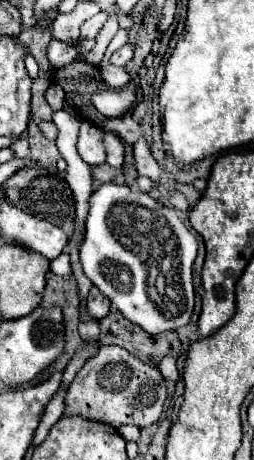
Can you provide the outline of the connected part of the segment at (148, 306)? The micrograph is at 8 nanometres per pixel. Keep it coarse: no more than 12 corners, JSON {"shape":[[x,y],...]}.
{"shape":[[126,184],[90,196],[84,274],[148,334],[194,312],[198,242]]}

